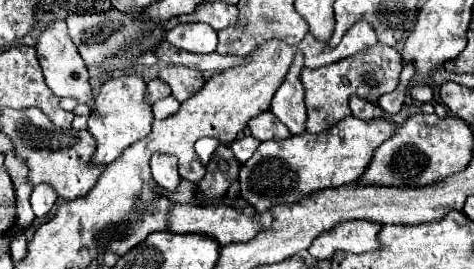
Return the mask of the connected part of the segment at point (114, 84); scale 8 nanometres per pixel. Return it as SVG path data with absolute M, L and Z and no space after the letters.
M121 76L121 78L111 78L103 82L97 98L95 98L95 114L89 116L89 126L87 130L91 136L97 140L95 154L91 158L93 164L107 166L115 158L121 156L121 152L135 144L137 140L145 138L151 132L151 122L153 122L153 112L143 100L145 96L145 82L141 76Z

